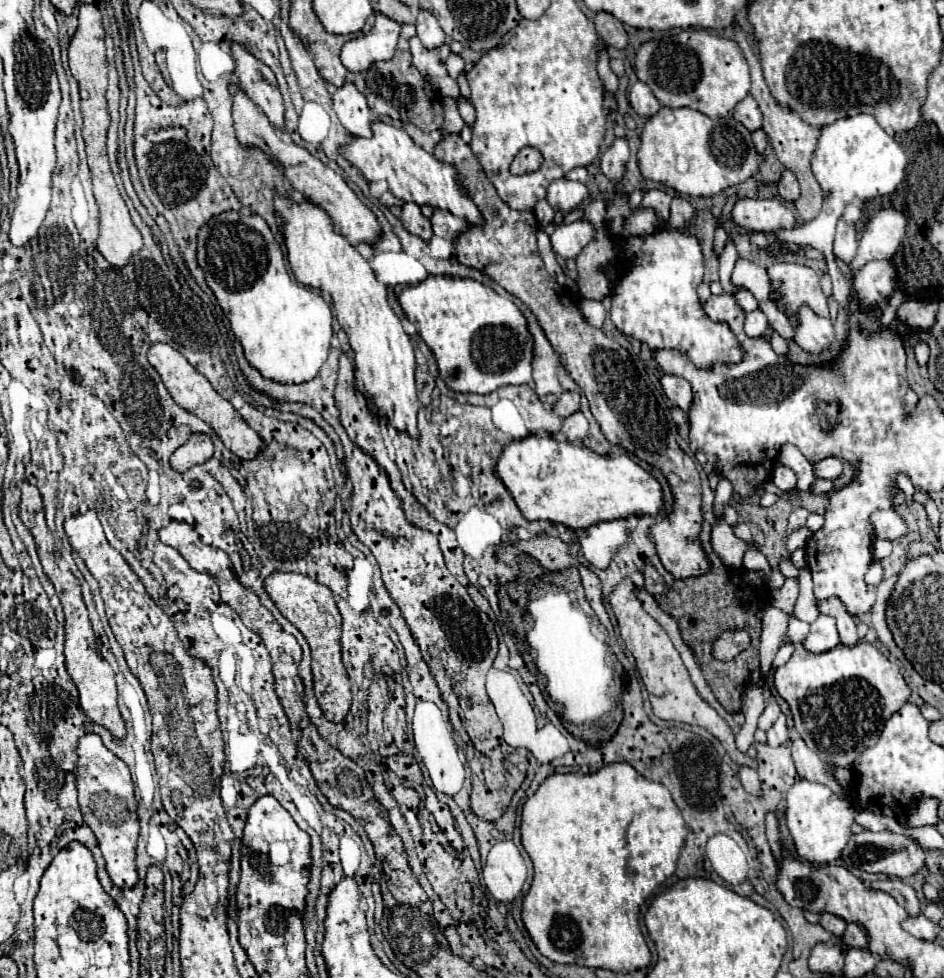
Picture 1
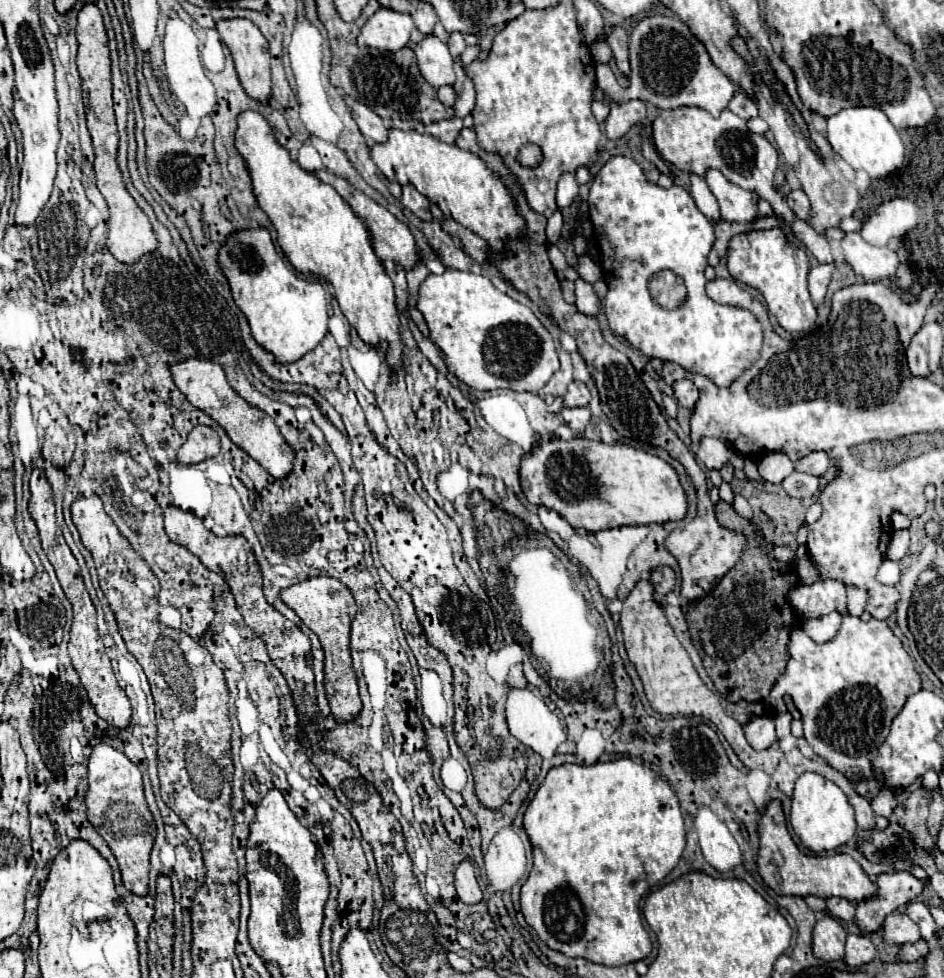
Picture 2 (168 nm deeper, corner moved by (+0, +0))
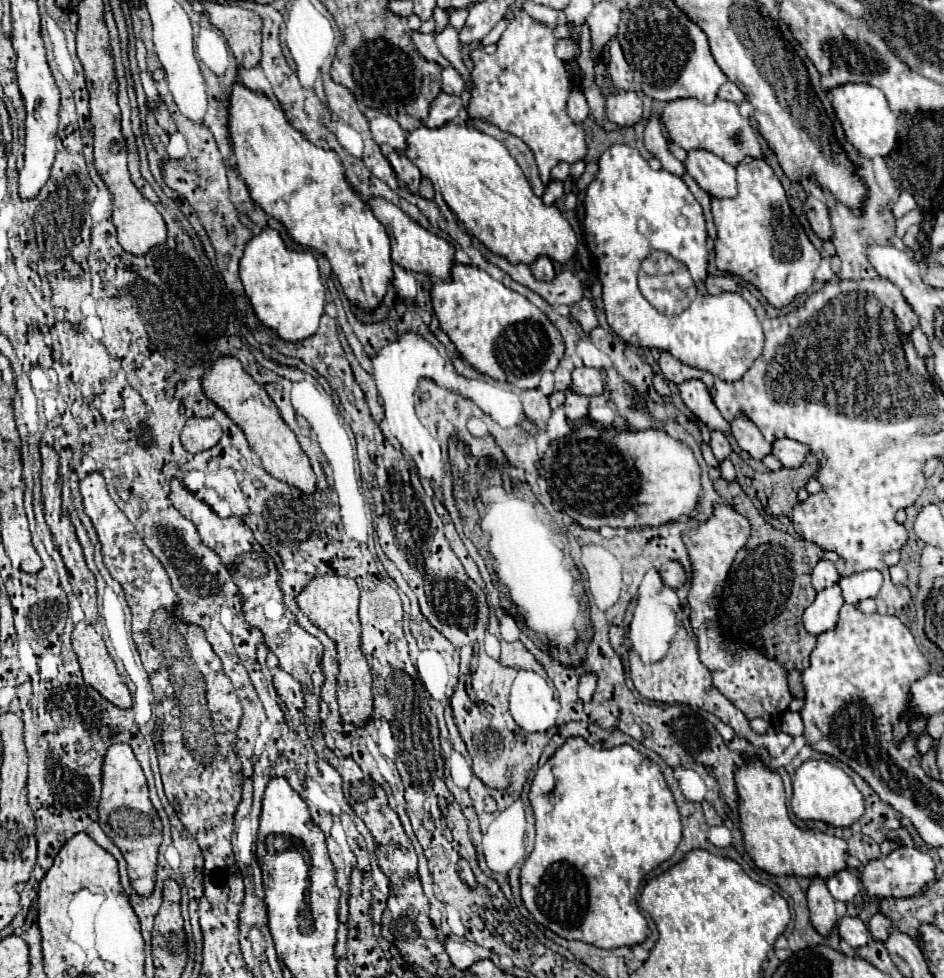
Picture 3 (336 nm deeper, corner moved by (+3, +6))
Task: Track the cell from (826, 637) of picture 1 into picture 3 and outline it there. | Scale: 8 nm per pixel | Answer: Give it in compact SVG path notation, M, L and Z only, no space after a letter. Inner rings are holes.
M839 584L819 590L813 604L807 606L807 610L803 612L801 620L803 620L805 630L813 636L819 636L819 634L835 628L843 602L845 600L843 600Z

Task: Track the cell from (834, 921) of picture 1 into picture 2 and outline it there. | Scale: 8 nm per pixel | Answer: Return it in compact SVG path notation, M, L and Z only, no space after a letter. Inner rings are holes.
M828 898L826 900L826 912L830 916L838 918L838 920L850 922L854 918L854 910L856 910L856 906L846 902L846 900L842 900L842 898Z

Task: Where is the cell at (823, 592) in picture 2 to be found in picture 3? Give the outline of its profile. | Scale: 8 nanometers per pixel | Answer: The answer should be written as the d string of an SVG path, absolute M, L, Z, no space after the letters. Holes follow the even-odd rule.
M821 560L815 568L813 568L813 588L819 590L819 588L829 588L831 584L839 582L839 574L835 570L835 564L831 560Z

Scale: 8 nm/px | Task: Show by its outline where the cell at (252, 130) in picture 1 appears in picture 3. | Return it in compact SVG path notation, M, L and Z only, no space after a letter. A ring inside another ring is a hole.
M369 200L371 210L375 212L377 220L385 226L391 238L391 260L405 270L429 274L435 280L451 280L451 268L455 264L455 246L443 240L441 236L431 234L429 230L421 228L415 220L411 220L401 208L387 200Z

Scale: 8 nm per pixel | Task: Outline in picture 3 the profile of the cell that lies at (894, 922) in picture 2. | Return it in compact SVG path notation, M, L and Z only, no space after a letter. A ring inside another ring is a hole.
M877 912L877 914L869 920L869 924L867 924L871 936L873 936L875 940L879 940L879 942L885 942L885 940L887 940L887 928L889 928L889 926L891 926L891 920L889 920L887 916L879 914L879 912Z

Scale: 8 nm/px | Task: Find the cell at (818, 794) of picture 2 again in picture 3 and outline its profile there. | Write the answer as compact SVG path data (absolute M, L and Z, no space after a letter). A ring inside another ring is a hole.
M807 760L793 774L791 808L801 820L823 820L827 824L845 828L863 816L865 800L841 766L827 760Z

